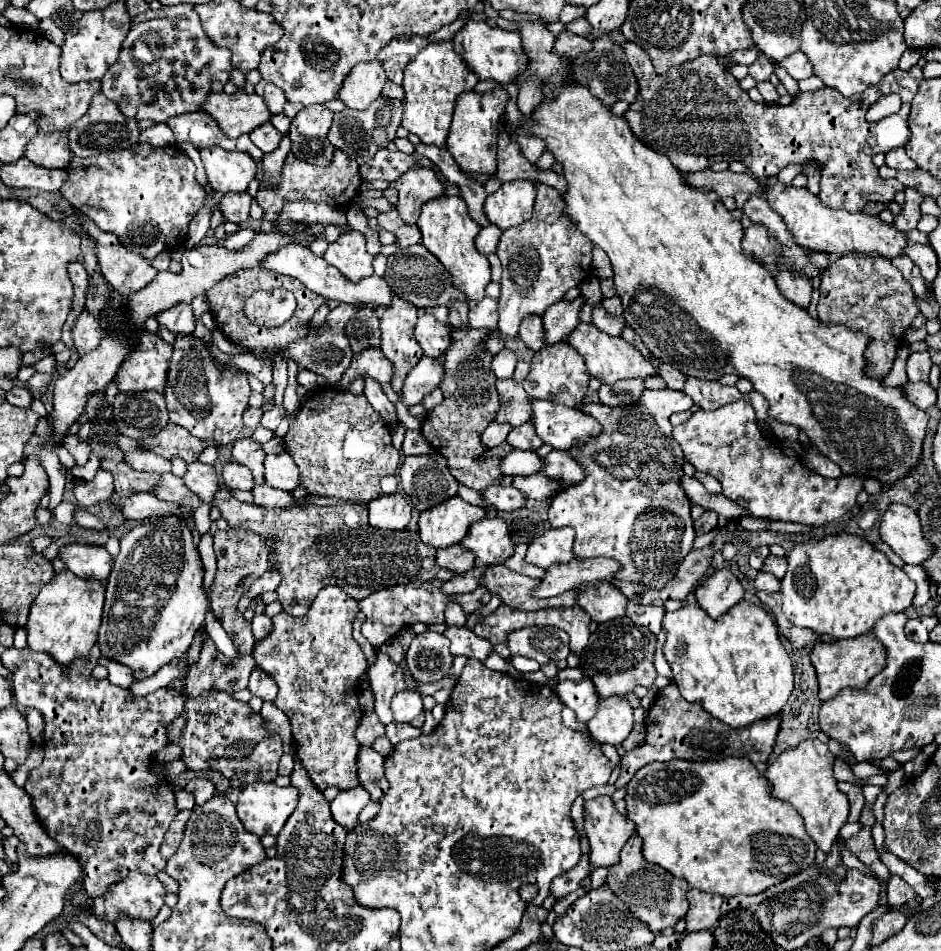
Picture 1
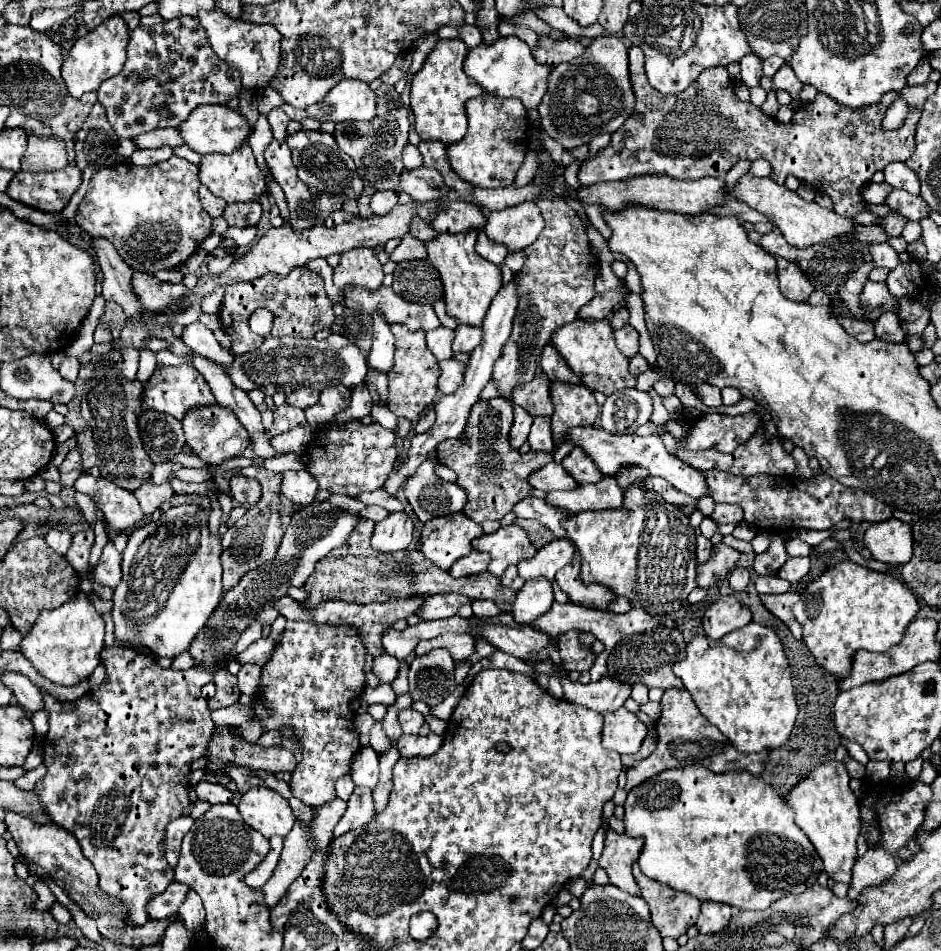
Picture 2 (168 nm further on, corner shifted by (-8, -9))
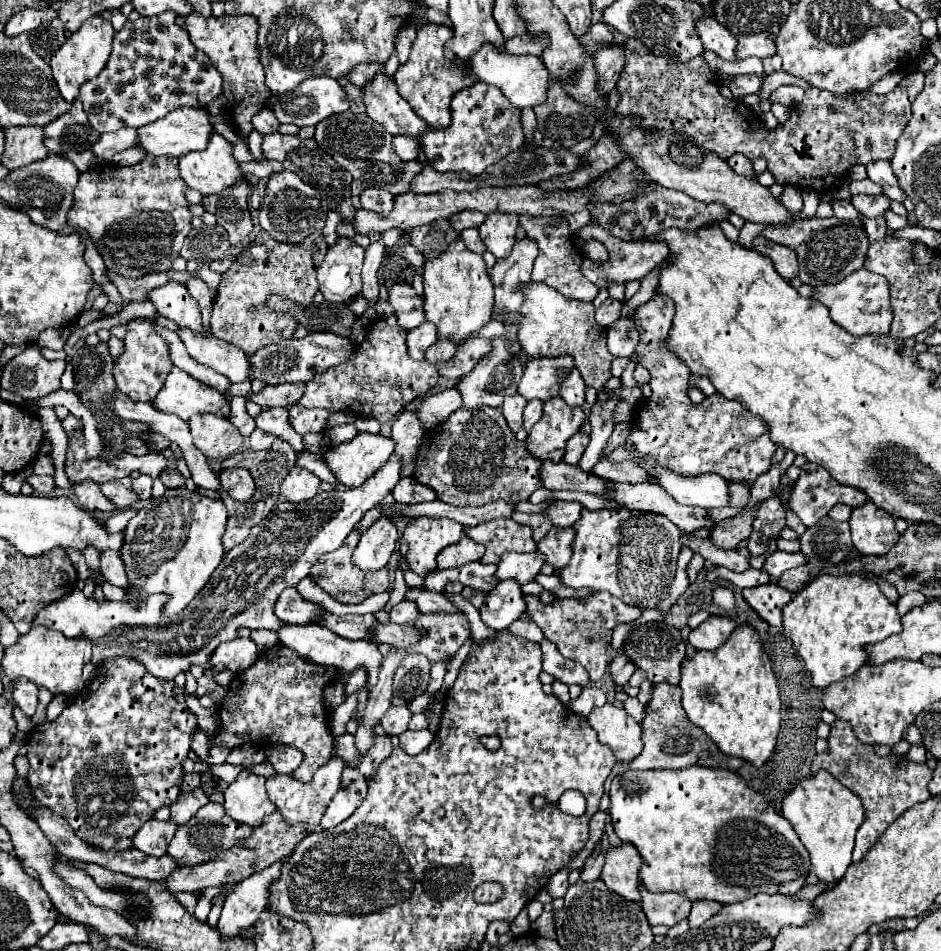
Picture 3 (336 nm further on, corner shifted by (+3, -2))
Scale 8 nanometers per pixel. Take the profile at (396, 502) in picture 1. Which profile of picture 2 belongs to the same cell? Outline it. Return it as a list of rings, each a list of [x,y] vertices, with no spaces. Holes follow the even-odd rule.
[[[390,513],[388,519],[376,523],[372,535],[372,547],[384,553],[406,549],[412,543],[414,523],[406,513]]]

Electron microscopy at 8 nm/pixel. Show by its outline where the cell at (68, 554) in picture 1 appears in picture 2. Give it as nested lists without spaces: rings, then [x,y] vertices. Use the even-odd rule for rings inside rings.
[[[108,541],[104,551],[102,551],[102,557],[98,561],[98,567],[92,571],[96,583],[116,587],[120,583],[120,579],[122,579],[120,563],[122,563],[122,555],[114,549],[114,543]]]

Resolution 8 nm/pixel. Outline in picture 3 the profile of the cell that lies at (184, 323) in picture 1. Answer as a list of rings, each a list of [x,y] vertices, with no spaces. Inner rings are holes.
[[[179,328],[177,336],[183,340],[189,356],[197,362],[225,374],[231,382],[249,380],[249,362],[243,350],[229,346],[229,342],[213,334],[199,334],[189,328]]]

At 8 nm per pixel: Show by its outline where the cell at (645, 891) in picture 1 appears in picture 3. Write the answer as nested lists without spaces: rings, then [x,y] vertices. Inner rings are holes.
[[[639,882],[641,892],[641,908],[649,920],[651,926],[675,926],[679,920],[689,916],[691,900],[677,892],[651,892]]]

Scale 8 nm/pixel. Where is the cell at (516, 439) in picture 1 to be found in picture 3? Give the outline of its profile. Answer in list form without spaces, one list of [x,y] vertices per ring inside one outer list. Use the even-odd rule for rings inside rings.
[[[541,400],[527,402],[527,406],[525,406],[525,420],[523,420],[525,432],[529,432],[533,428],[533,424],[541,418],[541,410],[543,410],[543,402]]]

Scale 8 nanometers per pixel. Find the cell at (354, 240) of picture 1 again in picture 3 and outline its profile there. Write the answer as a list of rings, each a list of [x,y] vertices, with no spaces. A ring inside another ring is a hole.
[[[337,238],[317,270],[319,290],[329,302],[349,302],[361,294],[363,248],[351,238]]]

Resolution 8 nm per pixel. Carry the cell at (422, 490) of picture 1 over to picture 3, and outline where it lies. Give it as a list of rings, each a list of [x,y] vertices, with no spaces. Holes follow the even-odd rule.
[[[413,476],[401,478],[401,482],[393,488],[393,498],[397,502],[405,502],[405,504],[417,504],[417,502],[427,502],[427,500],[435,500],[437,494],[433,488],[419,484]]]

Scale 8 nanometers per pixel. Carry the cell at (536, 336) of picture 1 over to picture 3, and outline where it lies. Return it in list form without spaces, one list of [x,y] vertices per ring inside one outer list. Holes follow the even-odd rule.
[[[573,368],[571,372],[565,372],[561,376],[559,394],[569,406],[583,406],[585,404],[585,384],[583,384],[579,370]]]

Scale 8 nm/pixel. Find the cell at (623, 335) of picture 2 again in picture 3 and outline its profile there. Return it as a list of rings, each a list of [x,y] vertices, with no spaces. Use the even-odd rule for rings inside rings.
[[[619,318],[607,330],[607,348],[613,356],[631,356],[639,344],[639,330],[631,318]]]

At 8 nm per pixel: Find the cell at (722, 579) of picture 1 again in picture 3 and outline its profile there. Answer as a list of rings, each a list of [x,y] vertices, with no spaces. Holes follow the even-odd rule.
[[[713,614],[705,622],[701,622],[695,630],[691,630],[689,644],[697,650],[715,650],[729,638],[729,634],[735,630],[735,626],[737,626],[735,620]]]

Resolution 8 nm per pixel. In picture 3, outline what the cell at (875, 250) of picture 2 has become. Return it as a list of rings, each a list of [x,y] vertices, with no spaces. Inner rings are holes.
[[[883,216],[881,218],[867,218],[865,220],[865,232],[867,232],[867,238],[871,244],[885,240],[885,236],[887,236],[885,218]]]

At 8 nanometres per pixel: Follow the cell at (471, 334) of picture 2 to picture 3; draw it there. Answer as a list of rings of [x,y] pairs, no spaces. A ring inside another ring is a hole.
[[[441,338],[441,340],[437,340],[437,342],[427,350],[425,358],[427,358],[431,364],[435,364],[435,362],[439,362],[439,360],[449,360],[449,358],[455,354],[455,350],[457,350],[457,344],[455,344],[453,340]]]

